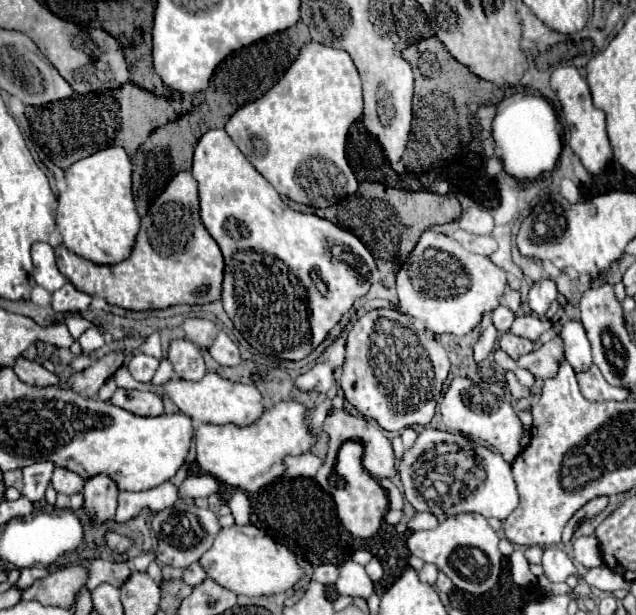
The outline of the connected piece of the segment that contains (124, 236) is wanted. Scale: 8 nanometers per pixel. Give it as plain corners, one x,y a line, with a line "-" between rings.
108,147
90,155
88,159
80,159
66,171
66,191
58,197
56,211
56,227
64,239
66,249
84,257
96,265
116,265
132,255
136,235
140,231
140,217
136,213
134,197
132,197
132,163
122,147

